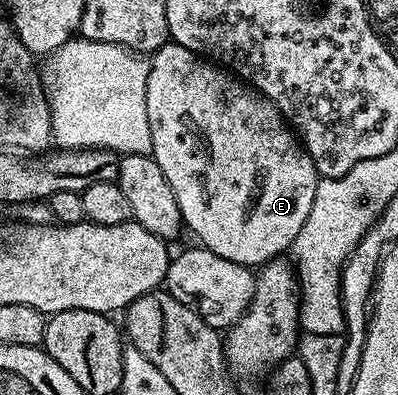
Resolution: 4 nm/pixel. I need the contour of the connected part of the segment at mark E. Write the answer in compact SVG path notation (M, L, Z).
M168 41L150 56L149 62L151 68L145 89L145 109L149 113L149 133L153 137L150 156L157 161L161 173L165 173L165 181L169 181L169 189L173 189L173 197L177 197L184 228L188 232L191 230L199 238L196 240L202 246L229 261L240 263L243 267L255 269L269 262L270 259L280 258L290 248L297 233L301 233L301 225L305 225L305 217L309 217L309 209L313 209L313 193L317 193L317 185L321 178L319 170L313 165L309 153L299 142L287 120L254 87L228 73L224 68L195 55L179 43Z

